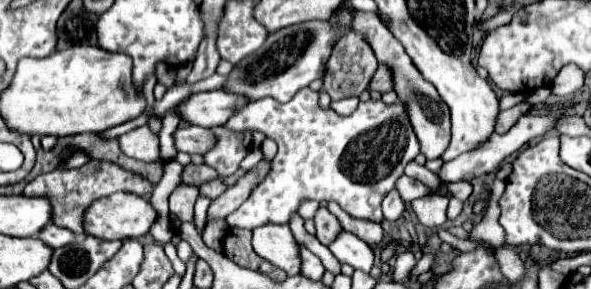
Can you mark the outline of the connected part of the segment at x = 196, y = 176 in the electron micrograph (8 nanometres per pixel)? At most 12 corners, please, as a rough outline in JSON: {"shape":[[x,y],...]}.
{"shape":[[190,163],[184,167],[182,181],[202,185],[218,177],[212,167]]}

